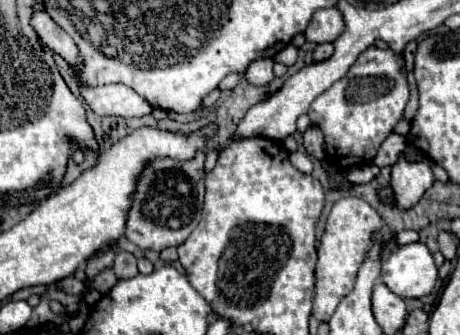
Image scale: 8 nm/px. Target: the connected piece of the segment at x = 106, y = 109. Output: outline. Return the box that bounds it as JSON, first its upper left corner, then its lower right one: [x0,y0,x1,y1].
[81,86,151,118]

